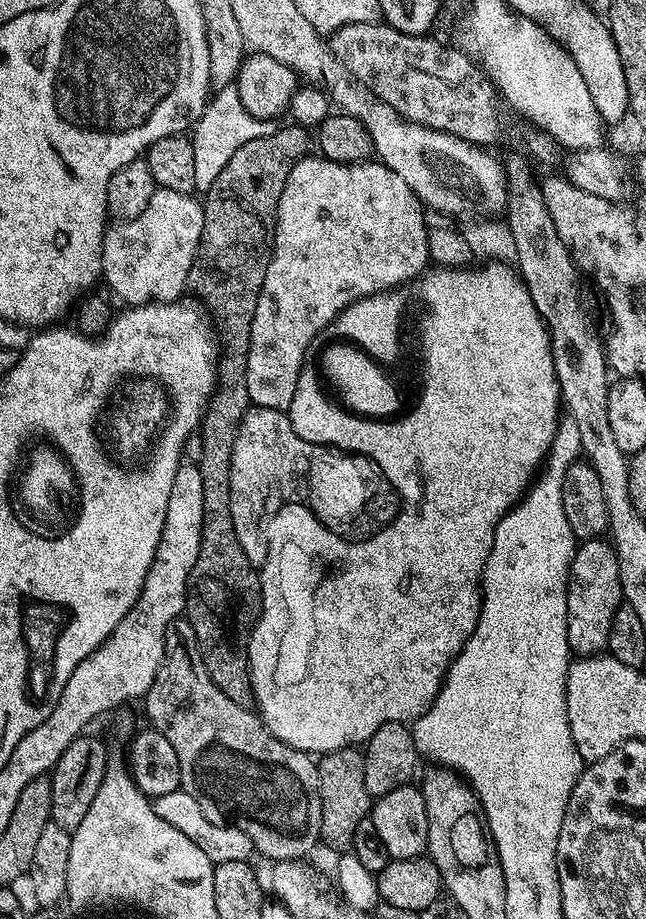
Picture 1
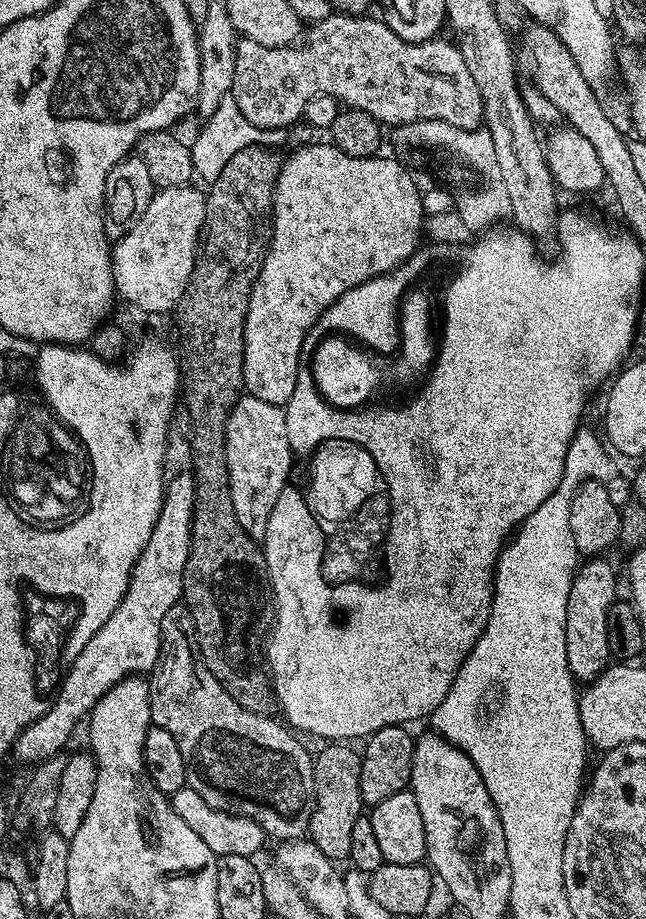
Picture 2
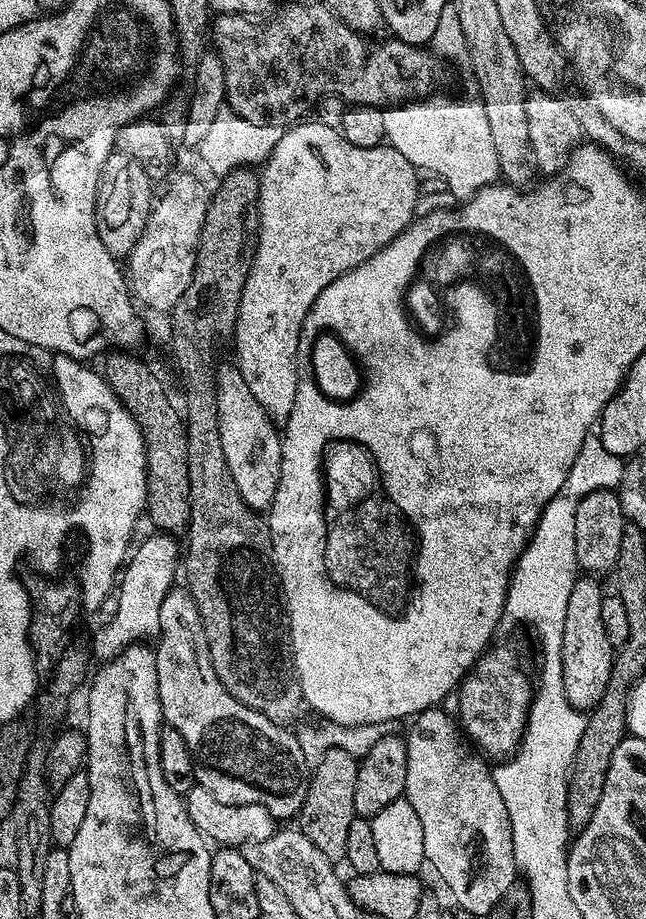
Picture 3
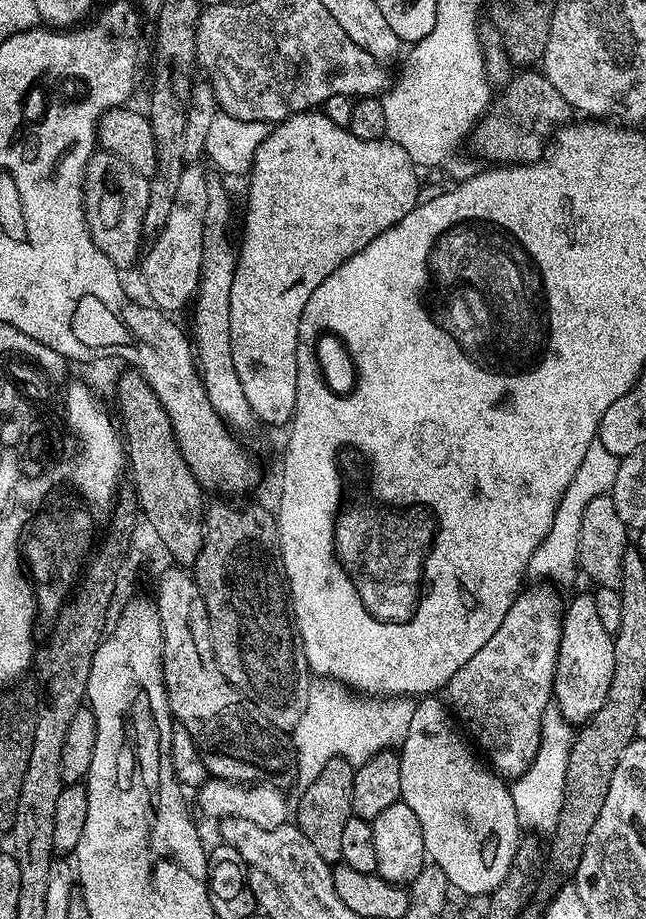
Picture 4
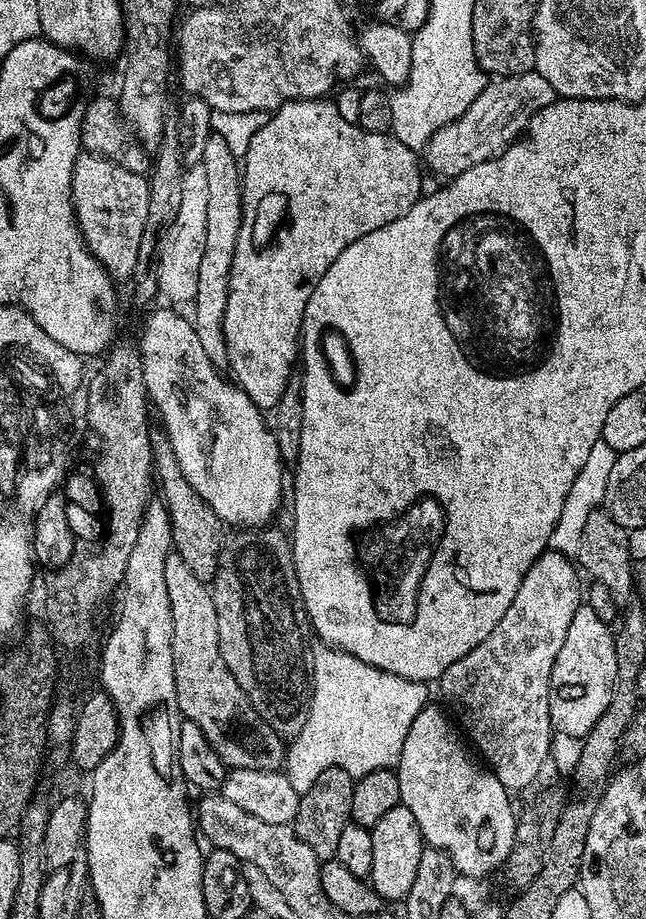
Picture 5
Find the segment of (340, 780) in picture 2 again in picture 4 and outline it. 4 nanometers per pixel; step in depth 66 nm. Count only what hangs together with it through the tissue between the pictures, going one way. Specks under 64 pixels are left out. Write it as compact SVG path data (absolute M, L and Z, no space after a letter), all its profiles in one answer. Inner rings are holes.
M342 757L326 762L322 765L318 778L299 793L300 805L297 808L295 805L294 808L296 827L302 830L302 834L306 834L306 838L310 838L314 850L318 850L318 854L330 866L342 861L342 833L346 822L352 816L355 773L356 768Z

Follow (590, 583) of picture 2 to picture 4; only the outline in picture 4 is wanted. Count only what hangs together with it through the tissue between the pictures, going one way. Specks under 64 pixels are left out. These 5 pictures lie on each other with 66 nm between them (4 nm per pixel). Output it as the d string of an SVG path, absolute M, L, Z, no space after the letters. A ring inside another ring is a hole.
M586 590L581 596L567 601L562 612L560 645L556 659L556 673L552 683L554 706L562 718L573 726L585 724L590 717L598 714L606 694L610 691L610 678L614 678L613 633L604 629L594 607L592 592Z

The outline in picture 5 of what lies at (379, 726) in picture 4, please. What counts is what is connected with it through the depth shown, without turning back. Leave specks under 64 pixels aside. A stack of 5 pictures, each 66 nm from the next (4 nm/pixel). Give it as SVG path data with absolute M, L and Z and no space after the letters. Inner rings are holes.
M318 644L310 652L310 679L312 682L311 705L306 724L294 736L286 750L284 773L290 785L304 795L313 788L315 779L322 770L340 768L360 779L368 773L392 768L399 763L402 745L409 734L410 726L429 701L429 688L423 681L402 678L381 668L370 666L361 659L331 645Z

